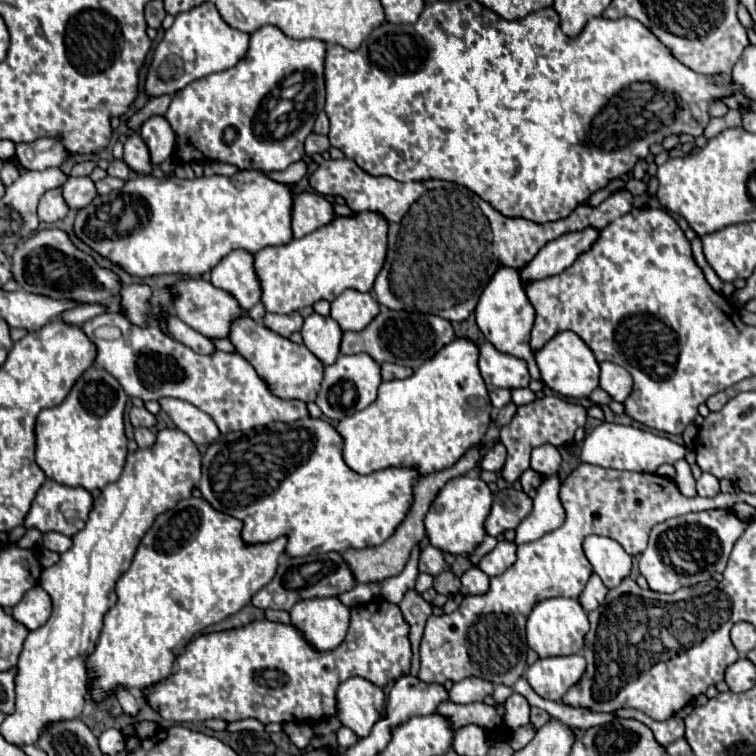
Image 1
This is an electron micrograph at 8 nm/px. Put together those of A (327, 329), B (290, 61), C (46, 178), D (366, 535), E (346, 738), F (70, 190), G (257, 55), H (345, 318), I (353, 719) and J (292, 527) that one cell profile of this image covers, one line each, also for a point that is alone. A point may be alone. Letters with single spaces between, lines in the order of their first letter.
A
B G
C
D J
E
F
H
I

